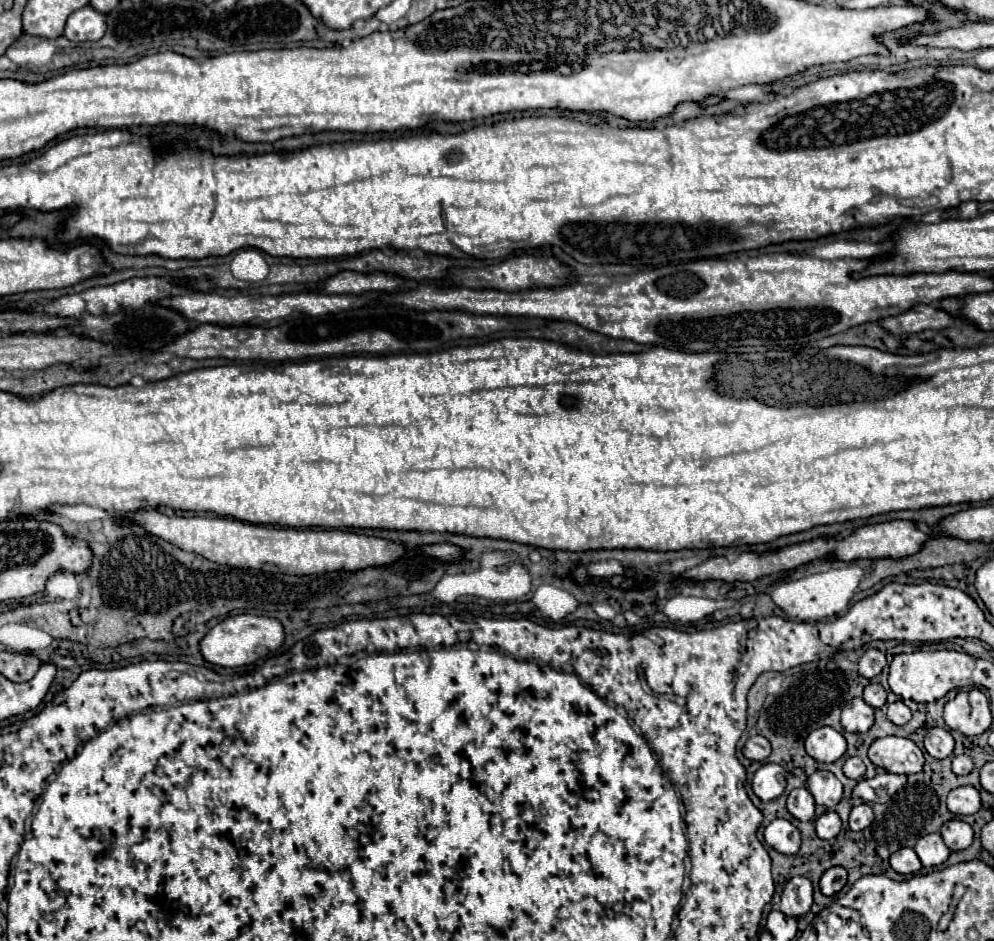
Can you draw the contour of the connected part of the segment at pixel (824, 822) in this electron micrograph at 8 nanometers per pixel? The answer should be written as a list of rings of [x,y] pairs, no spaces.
[[[826,811],[822,817],[816,819],[816,833],[820,839],[836,837],[840,827],[842,827],[842,821],[840,821],[838,813],[834,813],[834,811]]]

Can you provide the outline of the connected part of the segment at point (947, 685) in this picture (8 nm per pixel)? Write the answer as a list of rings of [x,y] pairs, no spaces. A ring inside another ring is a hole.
[[[914,651],[914,653],[902,653],[896,655],[890,663],[890,675],[888,675],[888,685],[890,689],[902,697],[902,699],[912,699],[918,703],[928,703],[944,697],[948,691],[956,689],[956,683],[964,683],[964,667],[966,667],[966,657],[964,653],[956,651]]]

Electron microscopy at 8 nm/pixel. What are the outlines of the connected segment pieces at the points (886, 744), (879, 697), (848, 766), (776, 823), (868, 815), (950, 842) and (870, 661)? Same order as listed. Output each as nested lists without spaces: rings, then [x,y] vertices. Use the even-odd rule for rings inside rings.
[[[882,737],[870,745],[868,757],[874,765],[890,773],[918,773],[924,765],[922,749],[904,737]]]
[[[870,683],[864,687],[864,695],[862,699],[870,705],[870,707],[882,707],[886,705],[886,691],[880,683]]]
[[[848,757],[846,759],[846,763],[844,763],[844,775],[848,777],[848,779],[862,779],[864,777],[864,771],[866,771],[866,767],[864,767],[864,763],[862,763],[862,759],[860,757]]]
[[[774,819],[764,829],[764,841],[784,855],[794,855],[800,849],[800,831],[786,819]]]
[[[862,803],[862,805],[852,807],[852,813],[850,813],[850,829],[852,829],[852,831],[862,831],[862,829],[866,829],[872,821],[874,821],[874,811],[872,811],[870,805]]]
[[[952,819],[952,821],[944,823],[940,833],[942,833],[942,839],[950,851],[968,849],[972,845],[972,839],[974,839],[972,827],[960,819]]]
[[[868,649],[858,663],[858,673],[872,679],[876,675],[880,675],[880,671],[886,667],[886,657],[884,653],[880,653],[878,649]]]

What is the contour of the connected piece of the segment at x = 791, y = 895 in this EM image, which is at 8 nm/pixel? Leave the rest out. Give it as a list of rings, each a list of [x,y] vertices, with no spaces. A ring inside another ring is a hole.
[[[792,877],[784,891],[780,901],[780,911],[788,917],[802,917],[810,911],[812,905],[812,883],[804,877]]]

